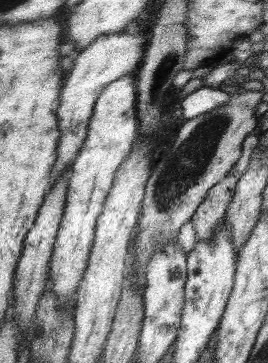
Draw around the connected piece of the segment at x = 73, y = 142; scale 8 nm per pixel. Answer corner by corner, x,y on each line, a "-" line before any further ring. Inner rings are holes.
124,31
123,33
107,34
98,37
83,51
73,55
73,65
68,71
67,78
65,78
63,96
60,96
61,101
58,108
61,136
58,146
58,158
56,158
54,168
54,183
62,174
69,172
69,168
79,156
80,150
83,149
84,137
87,136
87,128
100,93
111,82
127,76
127,74
133,72
138,64
142,63
146,40
148,38
146,38
144,32
129,34

